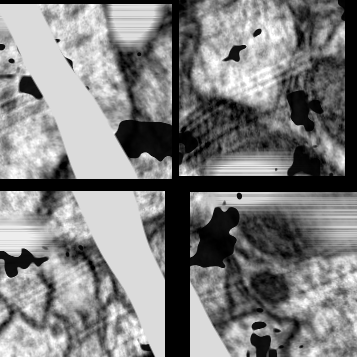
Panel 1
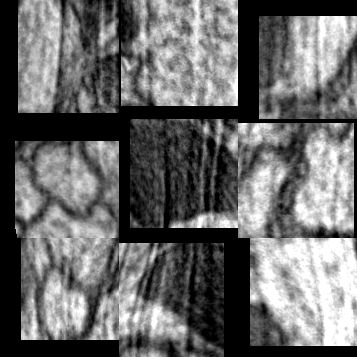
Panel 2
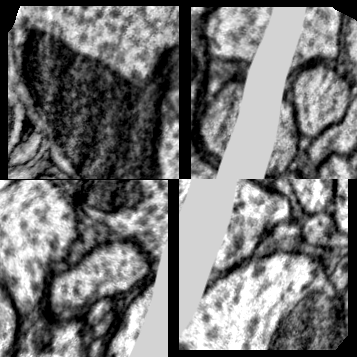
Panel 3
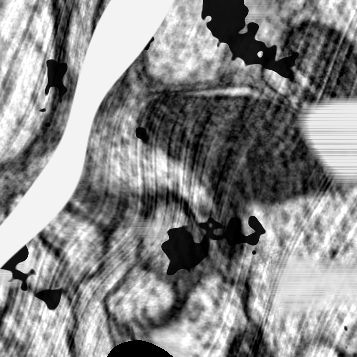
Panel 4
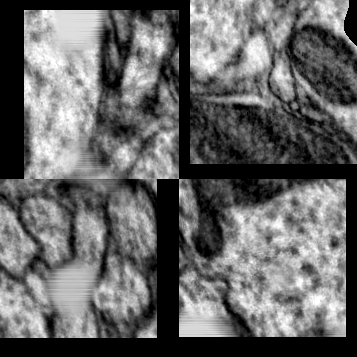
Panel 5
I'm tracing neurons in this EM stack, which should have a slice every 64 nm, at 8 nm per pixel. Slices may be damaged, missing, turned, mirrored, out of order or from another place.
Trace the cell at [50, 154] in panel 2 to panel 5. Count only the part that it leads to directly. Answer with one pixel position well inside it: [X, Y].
[15, 247]

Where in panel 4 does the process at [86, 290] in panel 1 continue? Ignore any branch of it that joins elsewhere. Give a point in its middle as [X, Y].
[76, 237]

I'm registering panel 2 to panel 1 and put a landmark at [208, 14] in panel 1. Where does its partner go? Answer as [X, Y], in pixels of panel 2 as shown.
[317, 153]

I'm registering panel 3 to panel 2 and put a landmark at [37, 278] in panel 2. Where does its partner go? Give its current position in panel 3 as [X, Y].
[324, 137]

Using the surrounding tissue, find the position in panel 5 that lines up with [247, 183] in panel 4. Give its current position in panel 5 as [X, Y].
[227, 193]

